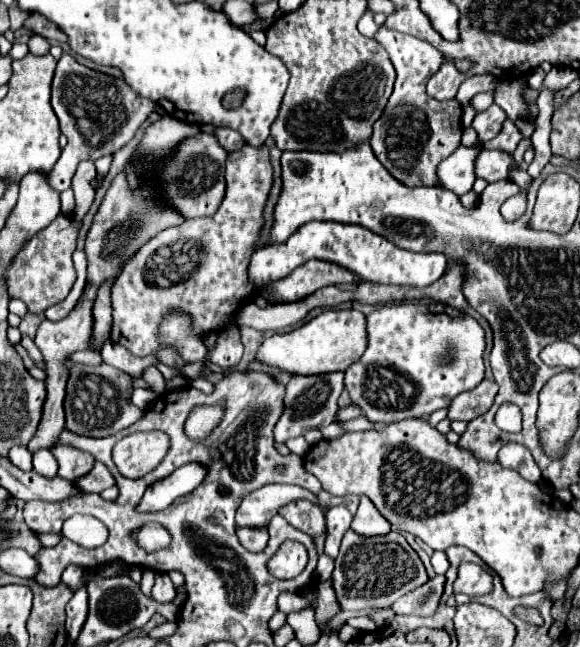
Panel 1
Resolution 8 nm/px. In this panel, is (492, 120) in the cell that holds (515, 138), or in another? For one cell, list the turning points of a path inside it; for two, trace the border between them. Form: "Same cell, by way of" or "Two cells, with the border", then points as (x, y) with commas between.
Two cells, with the border (485, 144), (489, 140), (495, 138), (497, 134), (499, 134), (501, 128), (503, 127), (503, 124), (505, 123), (505, 120), (508, 119)

